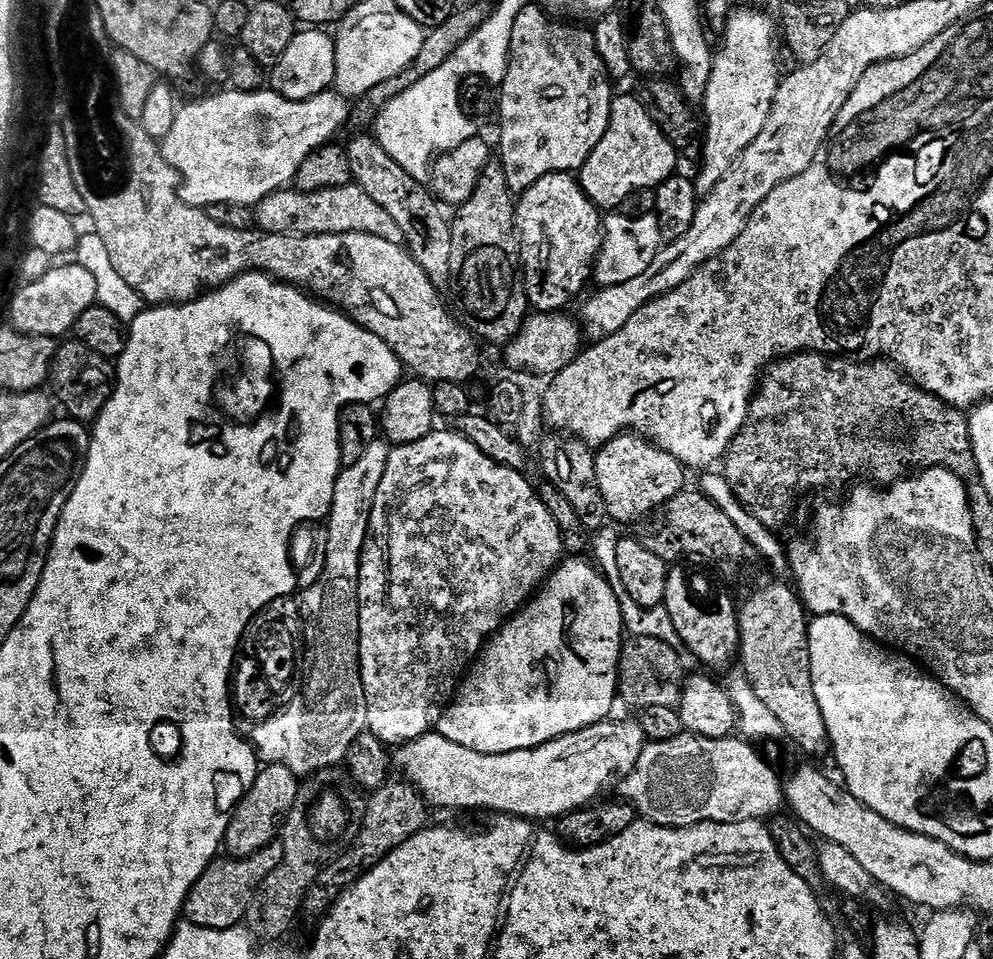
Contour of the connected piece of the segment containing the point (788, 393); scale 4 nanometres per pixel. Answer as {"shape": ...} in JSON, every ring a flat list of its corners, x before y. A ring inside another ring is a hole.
{"shape":[[800,352,764,369,748,408,748,420,722,461,722,474,738,502,771,530,779,530,791,518,796,499,811,488,824,488,859,476,887,486,925,468,948,468,965,482,976,476,968,416,912,383,887,359,861,362,811,352]]}

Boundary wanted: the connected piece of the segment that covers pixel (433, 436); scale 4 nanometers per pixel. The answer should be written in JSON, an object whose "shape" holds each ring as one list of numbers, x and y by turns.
{"shape":[[455,430,432,431,426,438,413,444,401,444,388,453,386,474,378,482,370,510,368,537,360,559,360,673,366,694,367,731,372,732,383,744,399,746,422,738,439,725,445,708,458,691,462,677,480,655,490,637,501,627,505,618,521,611,534,593,556,571,565,555,563,538,558,522,537,496,537,489,524,478,523,471,516,471,492,461,467,437]]}

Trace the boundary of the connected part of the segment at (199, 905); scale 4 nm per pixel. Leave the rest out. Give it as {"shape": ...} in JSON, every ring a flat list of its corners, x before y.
{"shape":[[273,842,262,850,258,850,258,854,247,856,244,860,231,858,213,860,212,865,202,874,202,878,198,878,198,882,194,882,188,900,184,904,183,915,186,917,187,923,214,930,237,927,245,919,248,901,254,892,254,885,267,880,268,875,283,859,283,847,279,843]]}

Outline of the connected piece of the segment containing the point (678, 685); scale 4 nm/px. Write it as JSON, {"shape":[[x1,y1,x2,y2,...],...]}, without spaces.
{"shape":[[631,636,624,642,620,651,620,687,618,696,632,708,643,710,648,707,666,706,676,708,684,689,686,671,680,661,677,649,665,640,653,636]]}

